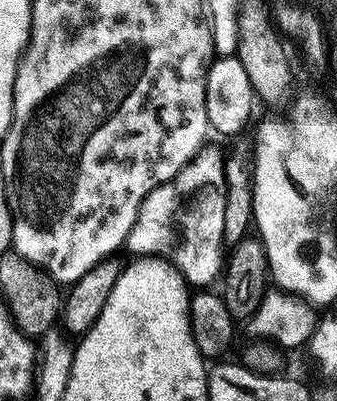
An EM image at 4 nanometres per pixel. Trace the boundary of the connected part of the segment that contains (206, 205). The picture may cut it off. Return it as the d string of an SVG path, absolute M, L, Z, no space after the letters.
M205 144L195 154L195 158L172 182L161 184L145 196L141 208L137 212L137 220L129 232L125 243L126 249L132 250L135 256L154 256L165 258L171 265L178 268L180 274L195 288L207 288L211 281L218 279L225 264L225 243L223 229L225 228L225 196L227 195L227 171L225 157L212 144Z

